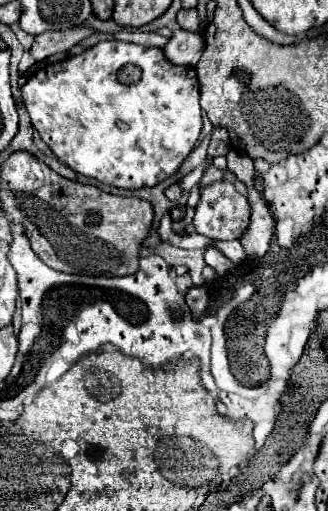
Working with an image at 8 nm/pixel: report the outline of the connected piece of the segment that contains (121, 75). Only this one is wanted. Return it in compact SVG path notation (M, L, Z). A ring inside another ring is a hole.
M101 41L95 47L83 51L81 55L73 55L73 57L67 57L67 59L63 59L59 63L45 65L45 67L35 71L27 79L21 93L23 93L23 103L25 103L25 109L29 111L33 127L39 131L41 139L49 145L49 149L59 157L59 161L63 161L73 171L77 171L77 173L81 173L85 177L97 179L97 181L107 183L107 185L123 187L123 189L153 187L153 185L161 183L163 179L167 179L169 175L173 175L179 169L179 165L185 161L185 157L191 153L191 149L195 147L195 143L199 139L199 133L201 133L201 127L203 127L197 73L191 67L173 67L171 63L167 63L161 49L157 49L157 47L147 49L147 47L141 47L141 45L135 45L135 43L125 43L125 41ZM119 123L123 123L125 129L121 129Z

